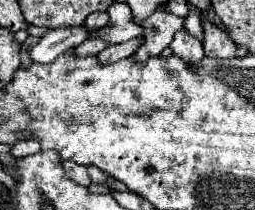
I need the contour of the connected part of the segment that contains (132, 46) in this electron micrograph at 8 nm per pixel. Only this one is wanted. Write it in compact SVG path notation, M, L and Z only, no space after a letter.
M137 36L137 38L131 38L123 44L113 44L113 46L107 46L103 52L99 52L99 60L103 64L109 64L109 62L117 62L117 60L123 60L131 54L135 54L135 50L139 50L139 44L143 44L143 38Z

